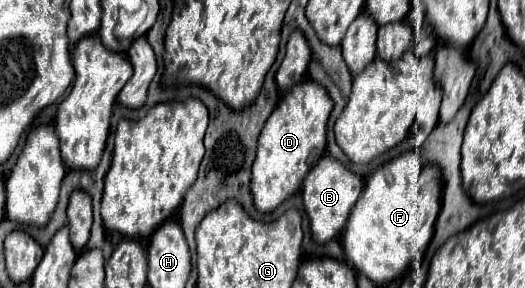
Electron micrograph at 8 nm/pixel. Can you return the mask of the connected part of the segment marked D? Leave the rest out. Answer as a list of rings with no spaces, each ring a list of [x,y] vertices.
[[[312,81],[296,85],[274,113],[268,117],[260,137],[258,137],[258,153],[252,165],[250,191],[254,197],[254,205],[262,213],[274,211],[284,199],[294,195],[306,173],[318,163],[326,149],[326,123],[332,111],[332,101],[326,95],[324,87],[318,87]]]

